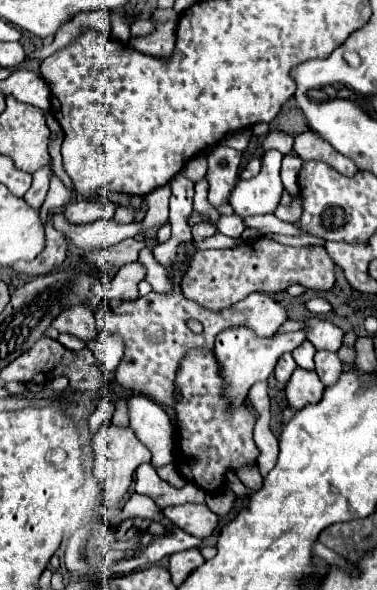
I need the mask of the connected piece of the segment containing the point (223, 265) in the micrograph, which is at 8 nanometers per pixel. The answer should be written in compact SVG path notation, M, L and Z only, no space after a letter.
M260 236L234 248L196 252L180 280L180 288L188 300L194 300L208 310L222 310L244 300L252 292L276 294L284 292L290 284L302 284L310 290L328 292L336 282L334 266L336 264L324 246L294 248L268 236Z

